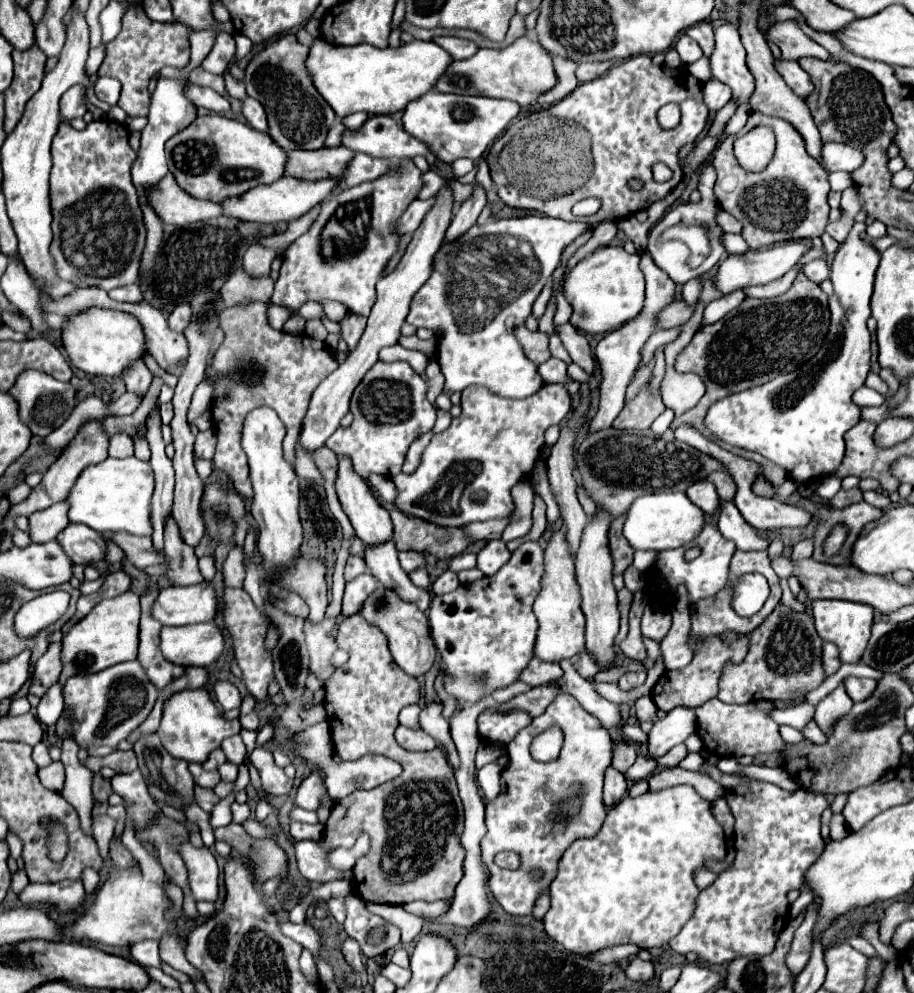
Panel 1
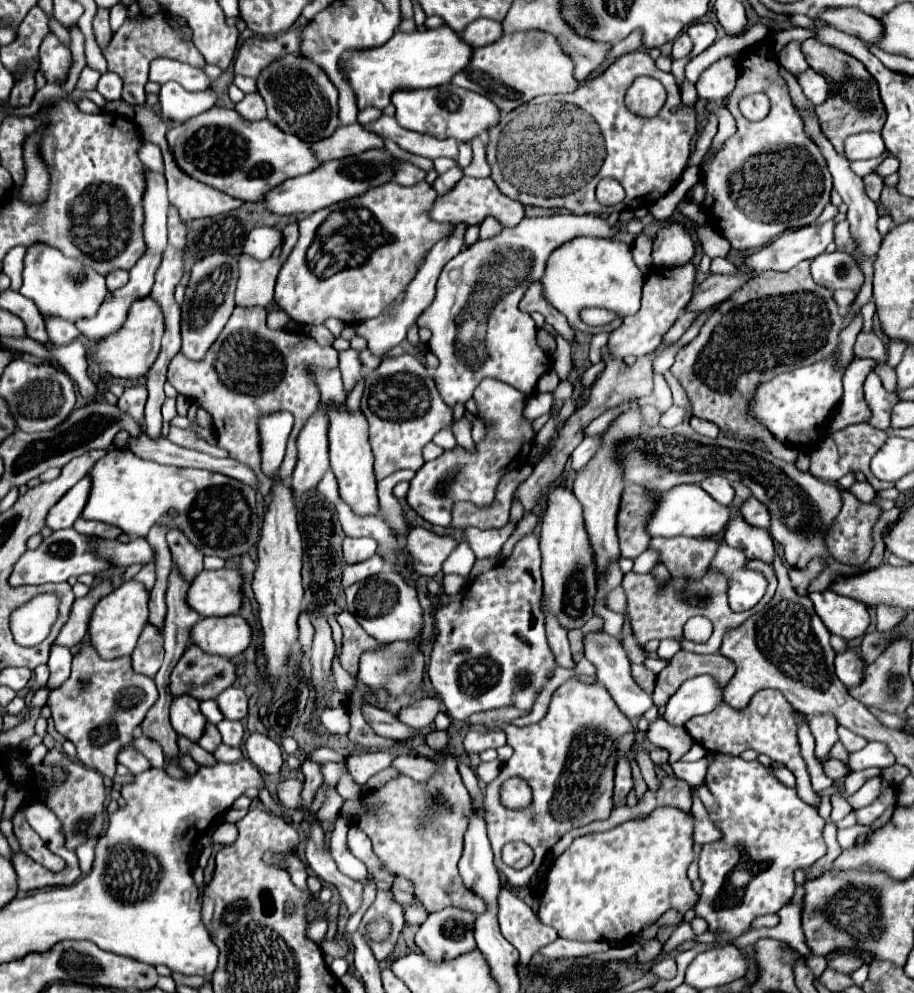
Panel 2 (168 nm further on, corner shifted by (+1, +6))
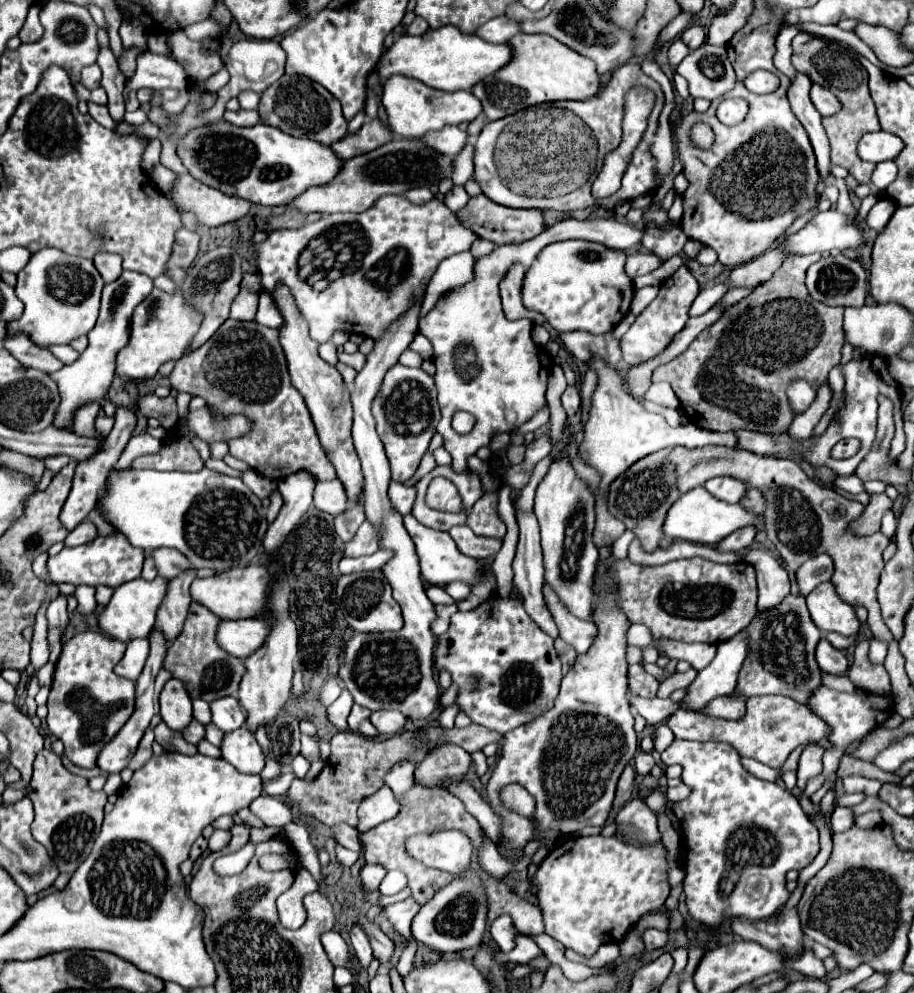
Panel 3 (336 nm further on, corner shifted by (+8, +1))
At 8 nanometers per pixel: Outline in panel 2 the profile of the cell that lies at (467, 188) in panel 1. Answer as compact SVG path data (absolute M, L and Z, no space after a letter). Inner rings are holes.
M463 176L447 194L437 196L433 202L429 216L435 222L465 222L465 224L479 224L485 220L485 216L495 216L503 226L515 226L523 218L523 206L517 200L507 198L505 194L499 192L497 184L491 178L469 178Z

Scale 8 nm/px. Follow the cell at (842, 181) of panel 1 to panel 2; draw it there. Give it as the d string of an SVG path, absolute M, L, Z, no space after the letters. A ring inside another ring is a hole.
M883 152L881 156L877 156L877 158L873 158L873 160L859 160L859 162L851 162L851 170L863 178L863 176L871 174L871 172L881 164L881 160L883 160L885 156L887 156L887 152Z

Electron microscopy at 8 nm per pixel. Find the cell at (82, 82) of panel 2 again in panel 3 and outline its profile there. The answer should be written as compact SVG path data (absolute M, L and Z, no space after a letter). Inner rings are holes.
M88 65L88 67L84 67L82 79L84 79L84 85L86 85L86 87L92 87L92 89L100 87L100 79L102 79L100 67L98 67L98 65Z

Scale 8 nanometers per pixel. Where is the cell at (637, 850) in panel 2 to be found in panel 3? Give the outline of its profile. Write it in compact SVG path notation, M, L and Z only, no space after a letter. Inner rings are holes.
M602 835L570 837L556 845L538 865L532 885L536 887L536 895L544 911L546 933L564 947L574 949L578 955L592 957L602 943L620 943L642 915L664 907L664 901L670 895L666 849L662 843L656 843L656 847L632 847L616 839L616 835L608 839Z

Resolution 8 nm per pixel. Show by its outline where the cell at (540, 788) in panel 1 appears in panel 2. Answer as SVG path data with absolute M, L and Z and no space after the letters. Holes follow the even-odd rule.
M571 678L555 690L549 712L541 722L525 728L507 726L505 734L507 744L513 748L513 756L501 766L499 776L487 784L485 820L497 870L505 876L513 890L521 890L529 886L533 874L543 864L545 854L565 832L593 820L609 818L613 810L611 794L615 764L631 752L635 732L629 718L621 714L601 684L587 686ZM509 776L527 780L533 790L533 800L529 806L513 810L501 804L499 792ZM511 840L521 840L535 852L535 860L523 870L515 870L501 860L501 848Z

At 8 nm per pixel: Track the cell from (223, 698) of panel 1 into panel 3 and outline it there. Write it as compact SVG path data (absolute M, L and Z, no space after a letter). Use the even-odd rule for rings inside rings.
M236 697L216 699L216 701L210 703L210 709L212 709L212 723L218 729L222 729L224 733L242 727L244 721L246 721L244 711L242 711L242 707L240 707Z

